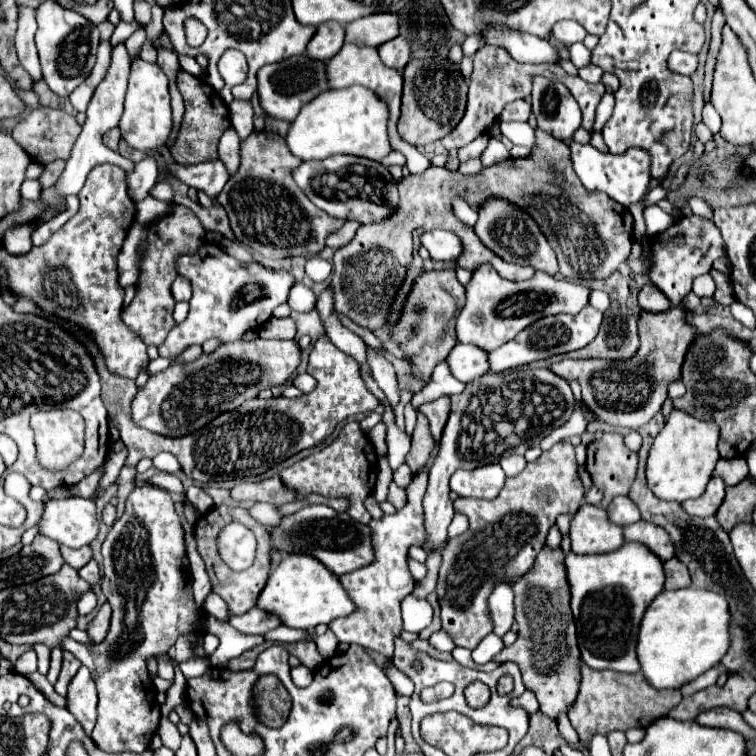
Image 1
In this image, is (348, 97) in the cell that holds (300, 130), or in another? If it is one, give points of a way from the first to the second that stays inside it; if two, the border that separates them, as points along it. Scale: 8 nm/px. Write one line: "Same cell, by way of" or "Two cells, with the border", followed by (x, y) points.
Same cell, by way of (328, 126)

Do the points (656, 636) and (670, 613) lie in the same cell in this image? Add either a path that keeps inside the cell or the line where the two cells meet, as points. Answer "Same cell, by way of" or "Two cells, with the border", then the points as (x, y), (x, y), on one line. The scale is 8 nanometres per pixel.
Same cell, by way of (665, 626)

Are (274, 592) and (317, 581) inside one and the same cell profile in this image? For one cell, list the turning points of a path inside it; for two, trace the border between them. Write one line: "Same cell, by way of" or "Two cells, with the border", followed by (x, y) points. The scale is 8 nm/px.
Same cell, by way of (295, 590)

